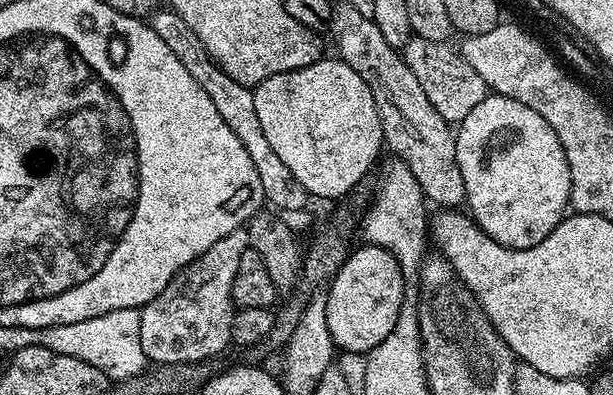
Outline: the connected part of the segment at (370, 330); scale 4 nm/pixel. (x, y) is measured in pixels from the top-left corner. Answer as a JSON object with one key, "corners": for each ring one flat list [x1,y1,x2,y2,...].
{"corners":[[368,243,362,244,362,246,362,249,357,249,354,253,352,250,346,256,345,262,328,282,328,285,330,284,329,294,324,294,323,300,327,311,327,331,331,331,334,346,341,351,367,355,372,349,379,347,379,343,383,343,383,339,387,339,387,335,391,335,401,314,401,307,407,301,407,297,405,297,407,278,397,260,386,249]]}

